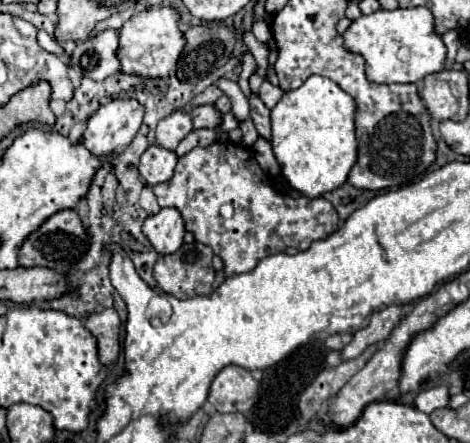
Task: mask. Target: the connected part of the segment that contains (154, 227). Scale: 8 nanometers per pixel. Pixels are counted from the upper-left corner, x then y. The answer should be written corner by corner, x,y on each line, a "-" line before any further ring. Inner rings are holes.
161,208
157,214
147,216
143,224
143,234
161,256
173,254
183,244
183,218
175,208

